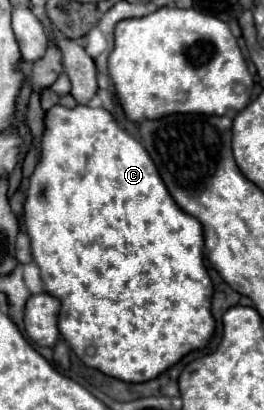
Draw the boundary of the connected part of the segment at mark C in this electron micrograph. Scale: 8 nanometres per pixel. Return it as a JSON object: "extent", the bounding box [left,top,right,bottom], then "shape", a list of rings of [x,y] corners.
{"extent":[24,105,215,383],"shape":[[[53,105],[47,111],[45,133],[41,141],[41,161],[37,163],[31,175],[27,203],[24,204],[24,226],[31,237],[33,259],[39,265],[45,291],[61,301],[59,331],[69,343],[69,347],[73,349],[73,353],[85,365],[95,367],[103,371],[105,375],[121,379],[125,383],[145,383],[165,373],[169,367],[179,363],[187,353],[207,347],[207,343],[213,339],[213,333],[215,333],[215,319],[211,315],[213,285],[203,265],[201,223],[177,207],[173,197],[169,197],[169,191],[165,189],[165,183],[161,181],[153,159],[149,157],[149,153],[145,153],[145,147],[133,135],[129,135],[123,127],[119,127],[107,109],[103,107],[93,109],[87,105],[77,105],[75,109],[67,109],[63,105]]]}

